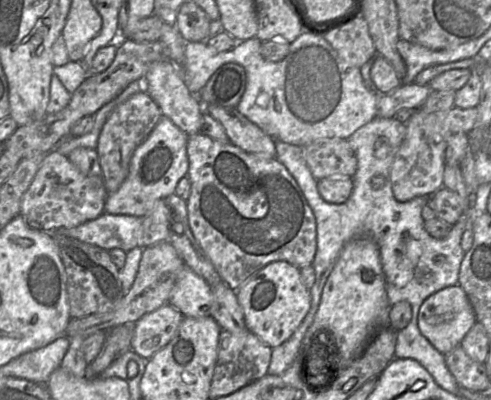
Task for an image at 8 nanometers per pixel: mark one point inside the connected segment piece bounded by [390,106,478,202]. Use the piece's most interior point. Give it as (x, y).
(417, 170)

